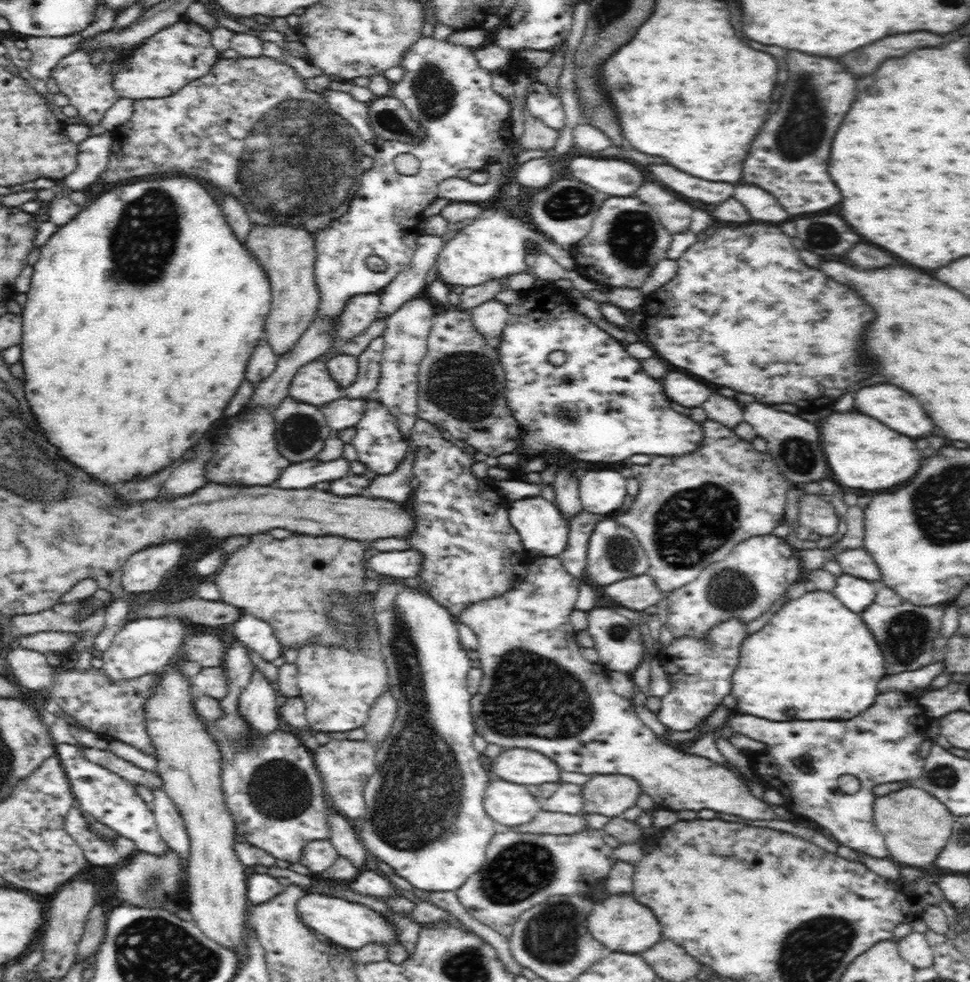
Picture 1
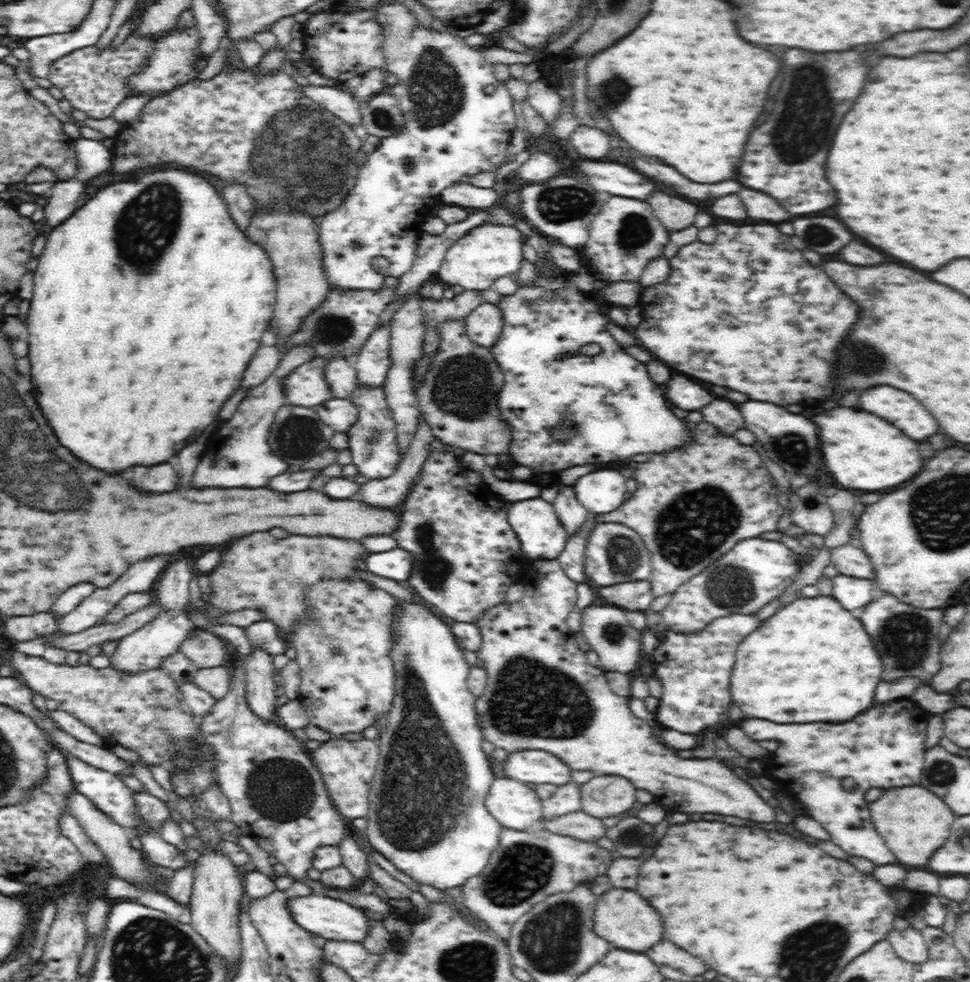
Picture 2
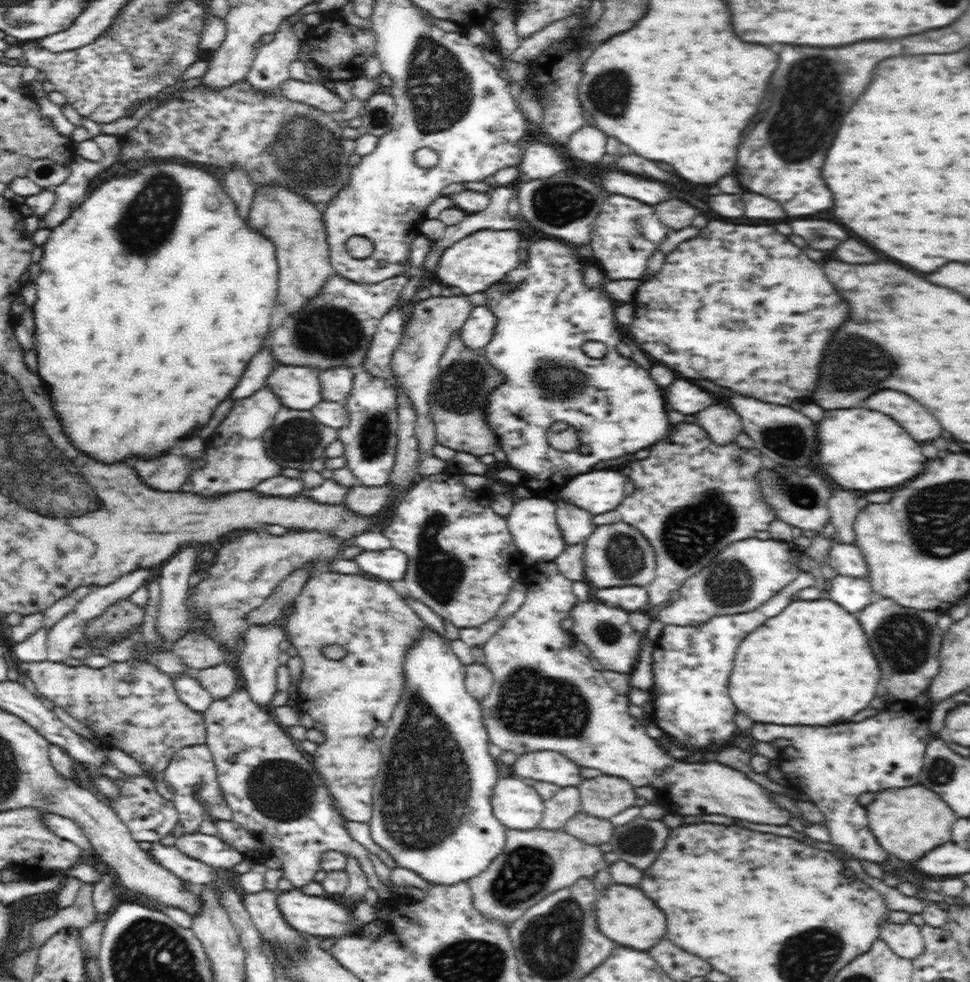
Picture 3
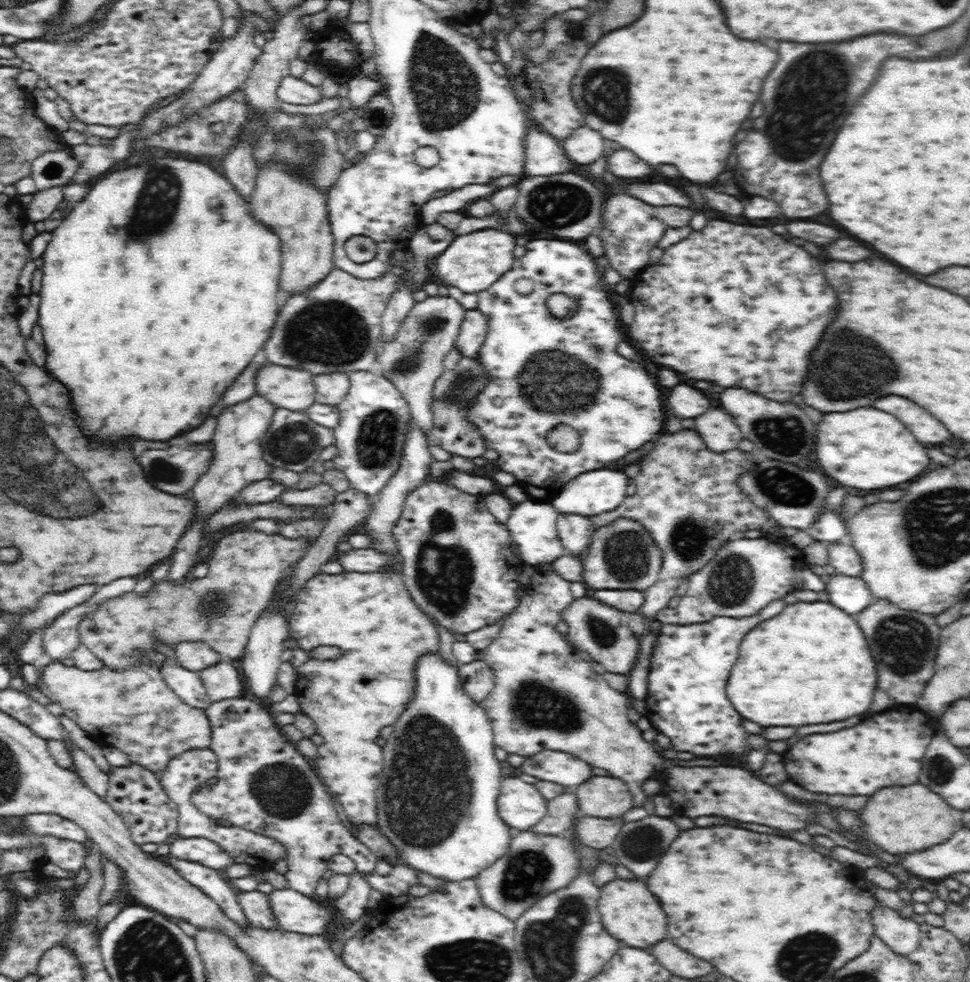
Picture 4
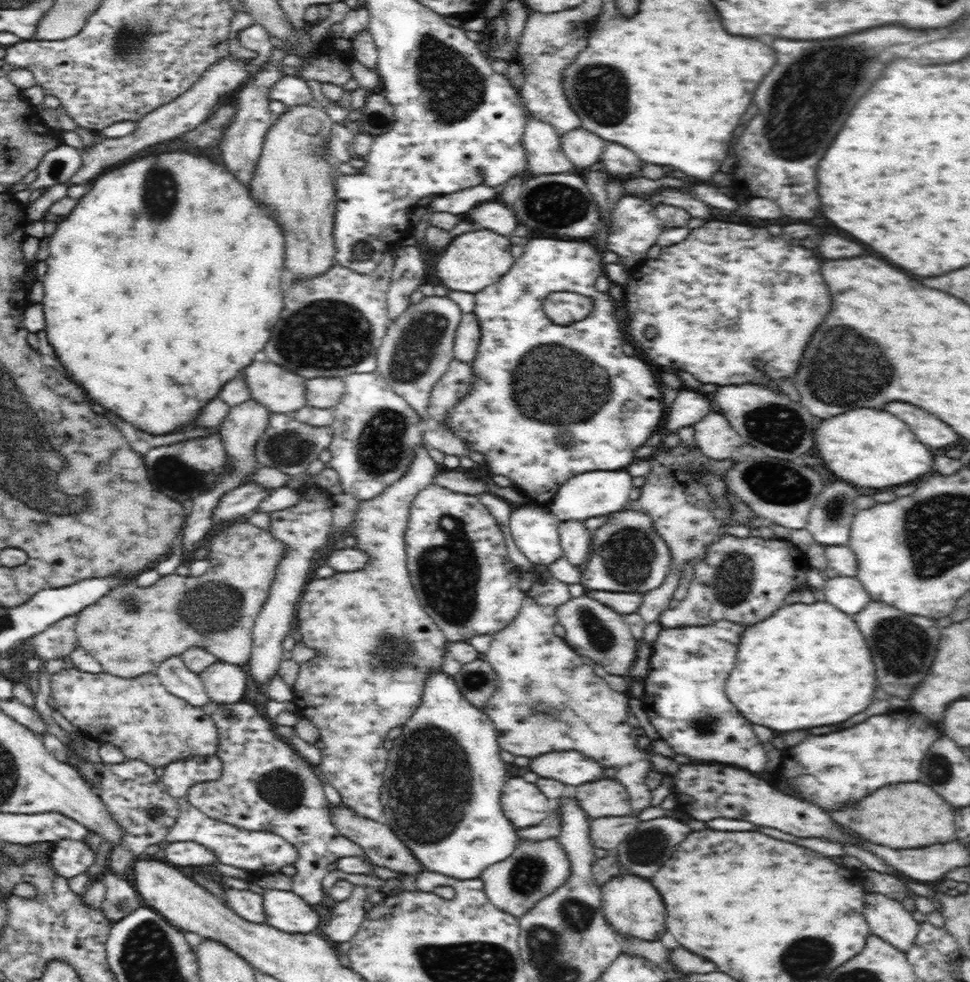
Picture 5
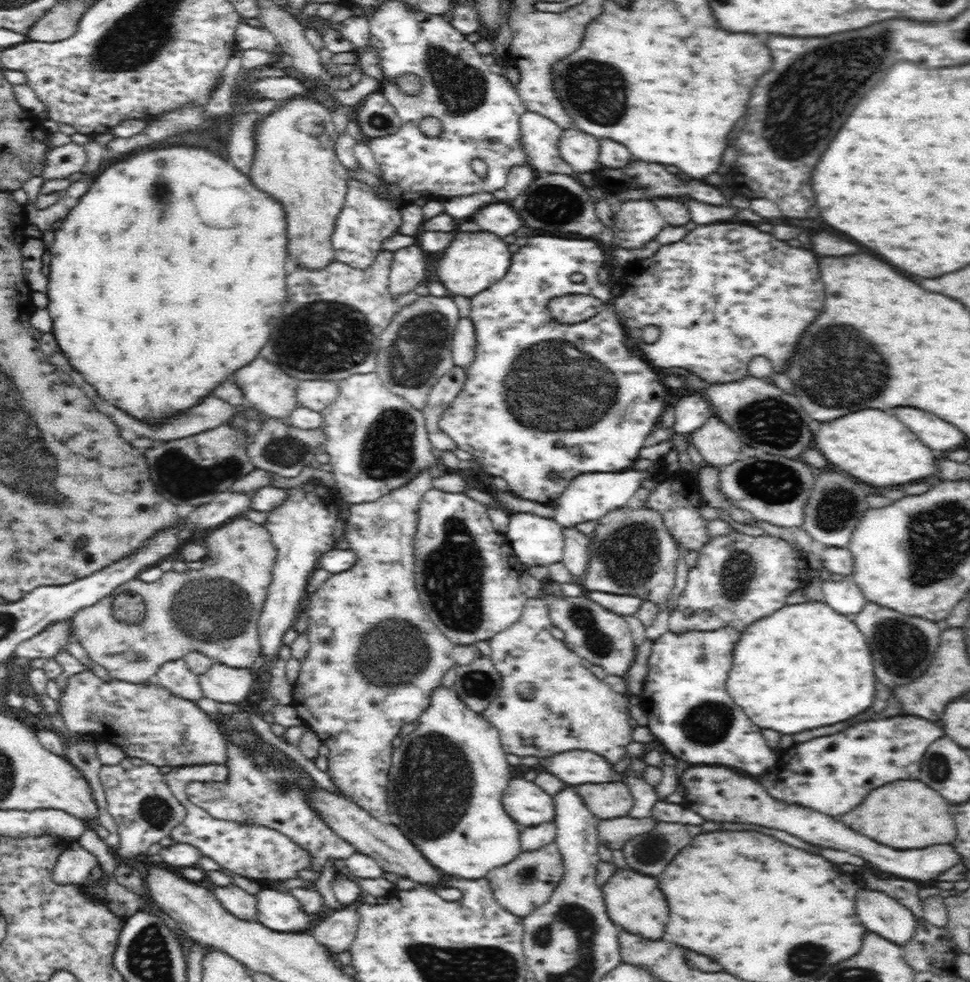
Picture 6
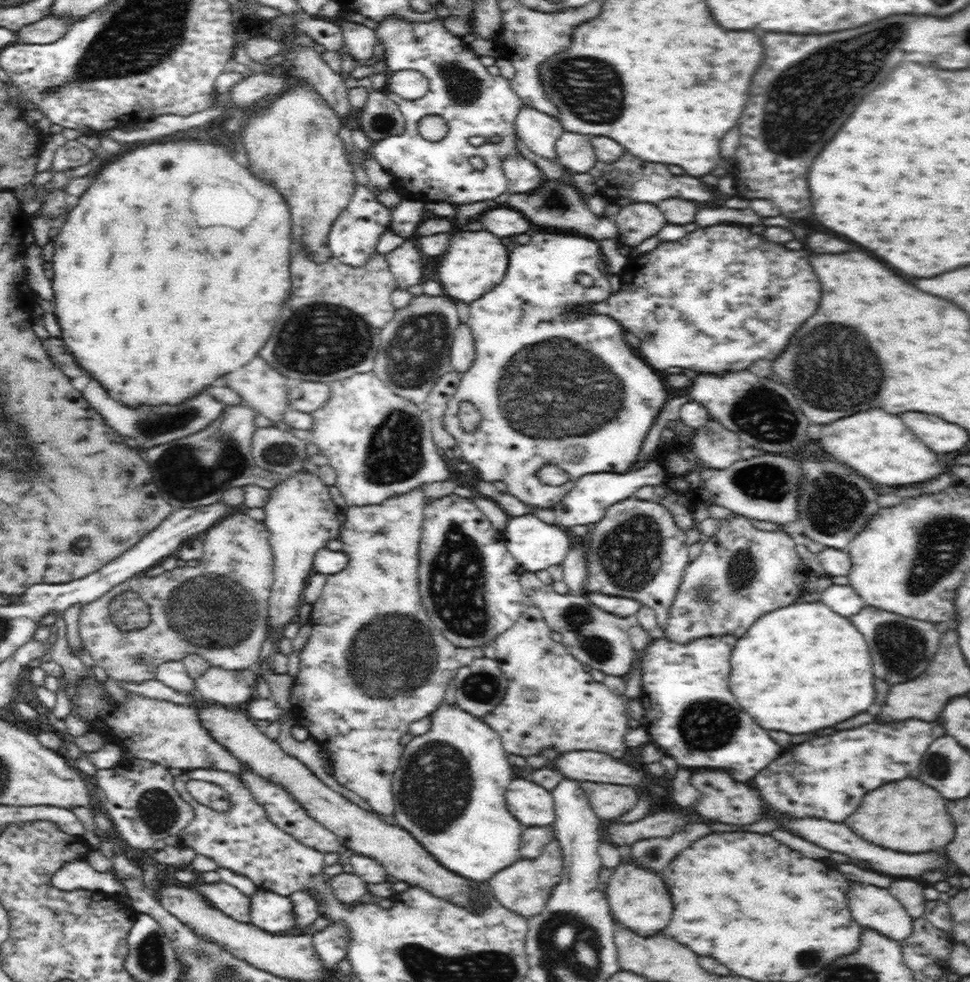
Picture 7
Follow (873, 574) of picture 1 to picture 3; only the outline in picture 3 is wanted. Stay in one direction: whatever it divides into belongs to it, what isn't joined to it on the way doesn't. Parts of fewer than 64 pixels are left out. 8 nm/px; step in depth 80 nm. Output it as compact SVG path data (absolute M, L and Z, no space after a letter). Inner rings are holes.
M832 543L827 562L837 575L858 579L867 579L869 576L868 563L864 560L860 549L853 543Z

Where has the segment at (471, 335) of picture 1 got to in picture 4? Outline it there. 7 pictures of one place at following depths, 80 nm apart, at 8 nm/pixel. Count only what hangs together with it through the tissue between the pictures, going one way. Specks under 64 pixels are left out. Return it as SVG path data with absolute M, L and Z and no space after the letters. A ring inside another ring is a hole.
M456 346L447 353L443 362L443 373L436 379L432 393L432 412L434 426L426 432L430 445L442 447L452 455L468 459L482 457L486 450L484 441L479 438L475 428L465 420L464 408L469 405L473 396L485 386L487 376L477 357L462 355Z

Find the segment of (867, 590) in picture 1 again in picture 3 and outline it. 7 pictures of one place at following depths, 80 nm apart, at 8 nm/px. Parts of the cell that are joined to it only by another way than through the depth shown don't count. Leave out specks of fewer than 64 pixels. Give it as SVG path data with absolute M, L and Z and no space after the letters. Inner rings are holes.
M837 575L827 584L830 598L848 612L866 608L874 601L874 592L868 579Z

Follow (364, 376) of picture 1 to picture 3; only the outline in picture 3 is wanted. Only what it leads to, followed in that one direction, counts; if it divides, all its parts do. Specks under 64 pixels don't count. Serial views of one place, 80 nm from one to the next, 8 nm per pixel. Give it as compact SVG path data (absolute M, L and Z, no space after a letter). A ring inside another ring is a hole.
M409 301L398 309L398 305L392 306L380 319L380 324L373 334L373 339L368 350L365 352L363 364L359 367L370 374L381 377L386 381L392 379L392 369L389 368L392 360L392 352L400 344L401 333L403 332L403 310L412 306L415 301ZM374 370L378 370L374 373Z

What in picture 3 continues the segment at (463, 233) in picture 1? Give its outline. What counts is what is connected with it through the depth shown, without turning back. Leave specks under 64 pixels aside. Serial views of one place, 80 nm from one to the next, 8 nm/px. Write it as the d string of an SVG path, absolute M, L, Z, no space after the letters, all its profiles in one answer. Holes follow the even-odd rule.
M477 230L474 234L453 243L442 252L435 272L445 286L458 286L464 295L473 296L484 292L495 282L500 282L505 274L514 270L520 262L520 234L512 230Z

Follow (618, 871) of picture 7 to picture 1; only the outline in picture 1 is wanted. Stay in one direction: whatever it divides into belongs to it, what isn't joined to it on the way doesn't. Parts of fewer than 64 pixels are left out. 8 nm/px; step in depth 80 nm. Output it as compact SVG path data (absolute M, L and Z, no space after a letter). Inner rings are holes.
M630 893L602 896L595 902L587 920L590 935L598 943L606 946L608 952L623 951L626 954L642 955L660 942L662 936L662 926L658 924L652 910L642 906L642 903Z

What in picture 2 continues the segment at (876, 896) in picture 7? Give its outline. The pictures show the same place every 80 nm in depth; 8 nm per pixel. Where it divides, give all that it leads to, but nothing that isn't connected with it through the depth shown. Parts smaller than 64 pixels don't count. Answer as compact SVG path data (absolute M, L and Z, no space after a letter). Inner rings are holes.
M912 926L902 931L896 931L893 928L886 935L886 940L893 947L894 953L907 962L919 964L930 959L929 949L923 935Z

